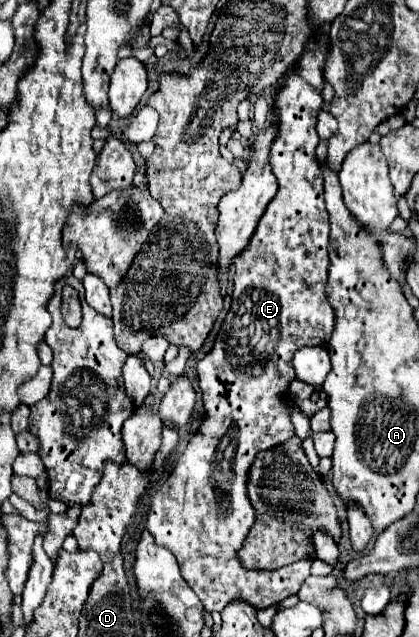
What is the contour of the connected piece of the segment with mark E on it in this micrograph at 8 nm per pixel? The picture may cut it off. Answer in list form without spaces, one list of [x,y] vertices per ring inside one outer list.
[[[317,35],[317,39],[313,37],[313,41],[309,39],[301,59],[293,67],[289,67],[285,83],[279,89],[279,133],[275,143],[271,145],[271,165],[279,181],[279,191],[259,219],[259,225],[247,249],[243,249],[243,253],[239,253],[239,257],[235,257],[233,261],[235,289],[231,309],[223,319],[213,349],[197,363],[205,409],[199,431],[191,437],[169,479],[153,495],[147,515],[149,533],[159,545],[167,547],[175,555],[183,579],[189,583],[189,587],[195,591],[205,611],[209,613],[225,609],[231,601],[247,601],[255,609],[265,609],[295,595],[307,575],[311,575],[313,557],[275,570],[245,569],[243,565],[239,565],[239,547],[231,547],[231,533],[249,531],[249,527],[255,523],[255,509],[247,497],[247,473],[251,469],[251,461],[255,461],[257,453],[289,441],[295,435],[285,397],[287,385],[295,379],[295,369],[291,369],[291,357],[301,347],[327,345],[335,325],[333,309],[325,297],[329,267],[329,213],[323,201],[321,165],[315,157],[315,147],[319,143],[315,123],[319,111],[323,109],[321,87],[325,83],[323,65],[327,49],[327,35]]]

